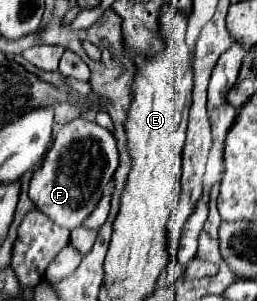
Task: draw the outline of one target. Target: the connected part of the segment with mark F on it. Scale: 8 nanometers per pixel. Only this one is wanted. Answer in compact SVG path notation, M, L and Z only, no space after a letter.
M73 119L57 133L53 147L49 149L39 171L29 181L29 199L45 215L55 219L61 227L79 227L97 207L103 197L103 189L111 183L119 165L117 141L111 131L87 119Z

